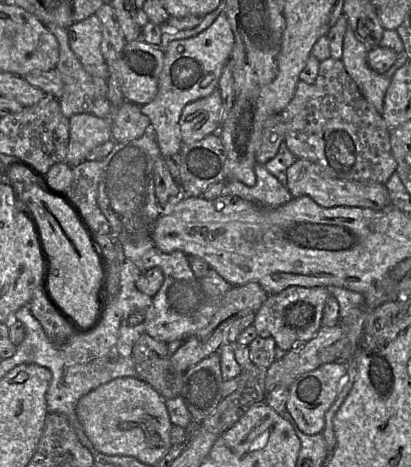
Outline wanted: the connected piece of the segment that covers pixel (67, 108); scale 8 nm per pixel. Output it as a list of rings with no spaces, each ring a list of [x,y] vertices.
[[[54,23],[45,24],[56,36],[60,56],[56,69],[63,80],[63,94],[58,99],[61,111],[65,117],[75,114],[91,113],[94,102],[107,98],[107,80],[90,75],[69,44],[68,30]]]

